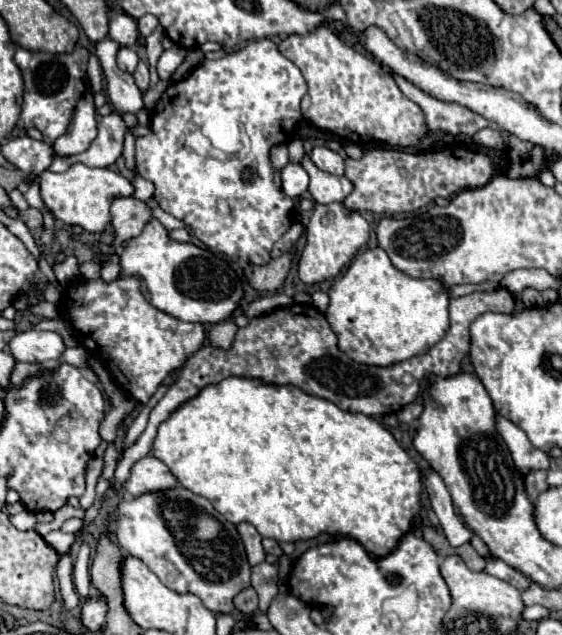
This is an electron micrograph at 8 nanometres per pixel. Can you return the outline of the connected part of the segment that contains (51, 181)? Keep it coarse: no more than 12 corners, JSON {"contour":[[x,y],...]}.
{"contour":[[81,162],[39,174],[41,198],[67,226],[103,232],[133,184]]}

